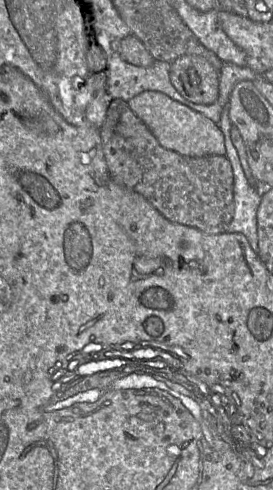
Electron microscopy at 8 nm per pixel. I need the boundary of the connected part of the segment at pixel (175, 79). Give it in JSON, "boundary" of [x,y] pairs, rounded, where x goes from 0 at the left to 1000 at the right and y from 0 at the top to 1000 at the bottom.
{"boundary":[[[674,112],[626,133],[626,167],[685,204],[740,214],[780,212],[802,196],[802,145],[751,118]]]}

